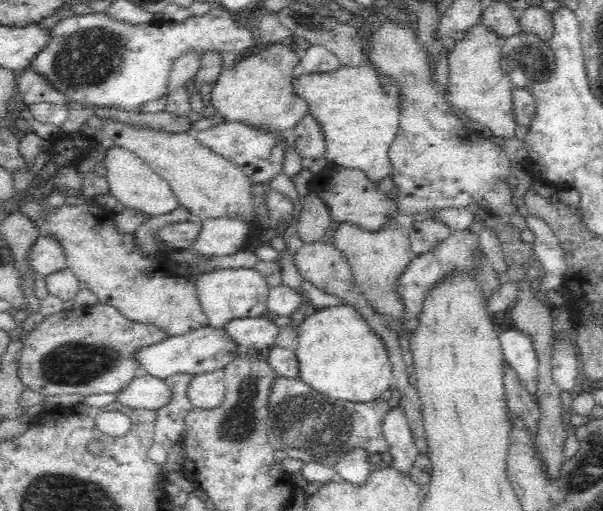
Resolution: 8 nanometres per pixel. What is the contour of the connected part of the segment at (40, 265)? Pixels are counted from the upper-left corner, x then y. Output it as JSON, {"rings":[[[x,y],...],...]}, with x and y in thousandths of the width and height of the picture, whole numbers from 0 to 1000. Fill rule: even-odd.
{"rings":[[[66,460],[48,485],[43,519],[55,532],[55,542],[51,542],[55,558],[81,536],[111,524],[109,507],[100,483],[96,472],[91,472],[86,464]]]}

